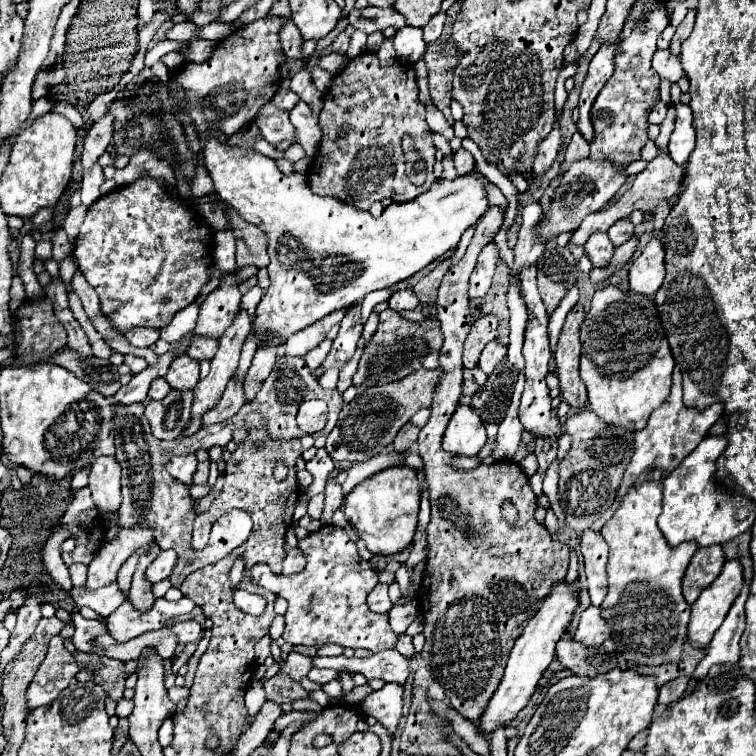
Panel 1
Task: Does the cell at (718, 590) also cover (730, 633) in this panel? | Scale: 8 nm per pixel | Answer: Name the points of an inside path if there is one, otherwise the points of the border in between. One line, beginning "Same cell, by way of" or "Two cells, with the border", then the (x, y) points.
Two cells, with the border (707, 649), (718, 628), (723, 624), (731, 605), (739, 596), (744, 582)

